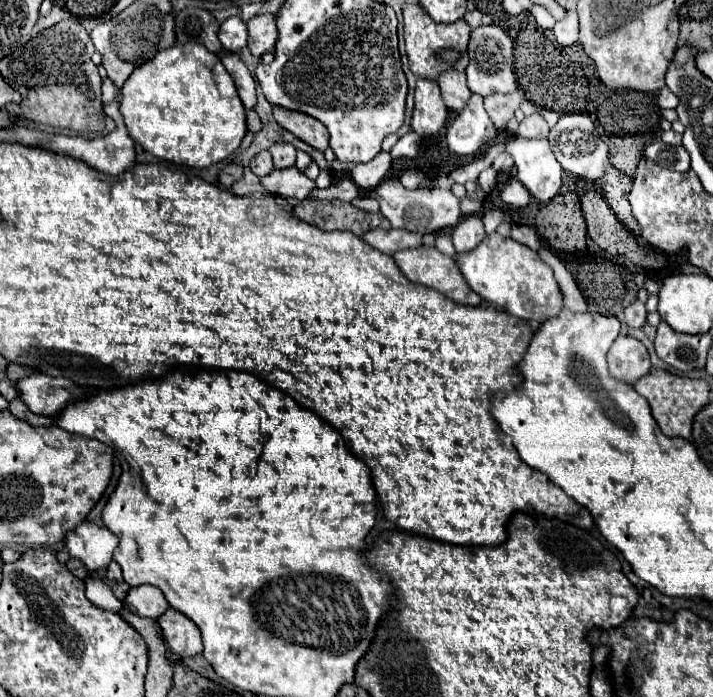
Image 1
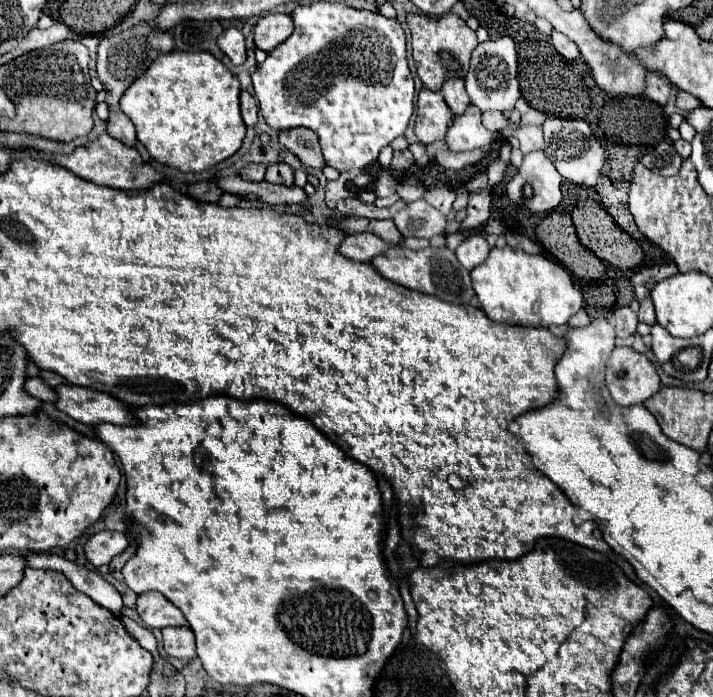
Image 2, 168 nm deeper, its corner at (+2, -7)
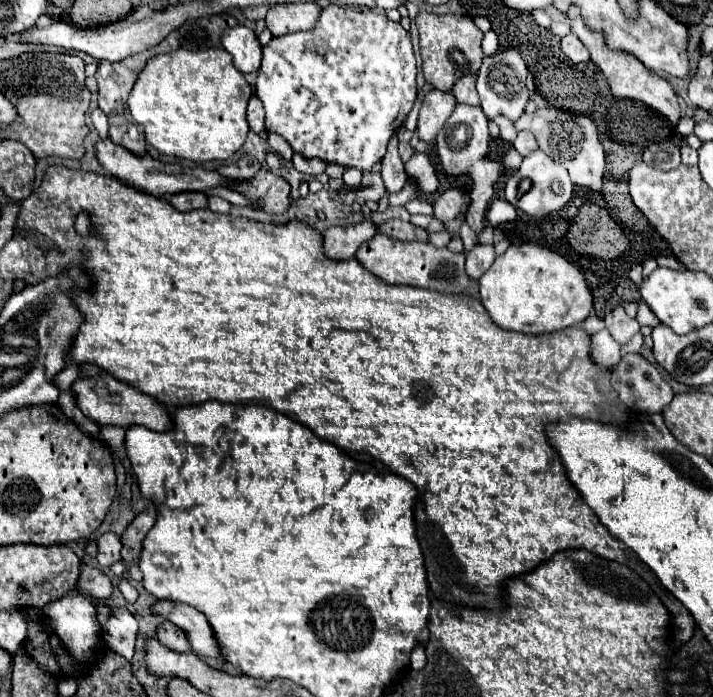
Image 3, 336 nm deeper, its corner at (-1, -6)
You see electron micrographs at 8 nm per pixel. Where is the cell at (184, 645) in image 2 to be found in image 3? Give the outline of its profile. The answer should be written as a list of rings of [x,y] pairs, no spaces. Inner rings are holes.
[[[162,621],[156,625],[156,637],[164,647],[170,647],[172,651],[178,651],[178,653],[190,651],[190,643],[188,643],[186,633],[170,621]]]

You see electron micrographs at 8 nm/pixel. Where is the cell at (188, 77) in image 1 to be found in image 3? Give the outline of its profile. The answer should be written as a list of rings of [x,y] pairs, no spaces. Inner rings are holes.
[[[176,49],[146,61],[130,97],[130,115],[144,127],[146,141],[164,155],[184,157],[194,163],[228,159],[246,141],[246,105],[252,89],[234,67],[226,49],[188,51]]]

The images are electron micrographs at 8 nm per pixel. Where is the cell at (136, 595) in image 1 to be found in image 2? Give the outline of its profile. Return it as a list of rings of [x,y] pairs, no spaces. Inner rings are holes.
[[[145,592],[137,598],[137,612],[147,628],[185,626],[187,620],[179,608],[175,608],[163,594]]]

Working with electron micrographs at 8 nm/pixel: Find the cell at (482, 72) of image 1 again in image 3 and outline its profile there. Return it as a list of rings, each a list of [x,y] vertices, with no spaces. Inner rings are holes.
[[[514,47],[504,49],[504,51],[484,59],[480,73],[478,73],[478,95],[482,99],[482,111],[488,119],[492,119],[496,115],[504,115],[504,117],[516,121],[522,117],[526,103],[528,103],[526,75],[528,75],[526,63],[524,63],[520,52]]]

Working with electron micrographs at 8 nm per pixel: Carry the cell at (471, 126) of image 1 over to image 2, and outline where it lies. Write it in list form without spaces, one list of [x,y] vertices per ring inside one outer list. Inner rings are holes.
[[[473,104],[465,110],[463,116],[455,118],[447,130],[447,146],[453,152],[467,152],[475,148],[489,146],[497,138],[495,132],[487,130],[481,124],[481,112]]]

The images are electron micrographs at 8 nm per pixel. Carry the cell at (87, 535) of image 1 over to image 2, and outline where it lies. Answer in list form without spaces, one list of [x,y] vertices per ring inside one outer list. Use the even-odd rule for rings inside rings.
[[[97,532],[83,546],[85,558],[93,566],[109,564],[113,556],[121,554],[129,546],[129,540],[123,532]]]

